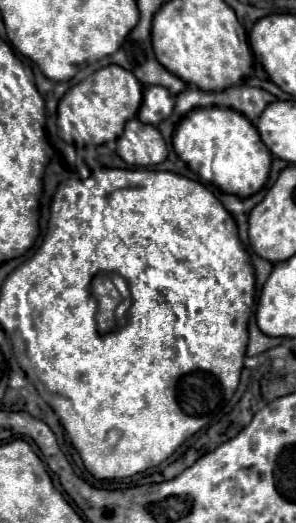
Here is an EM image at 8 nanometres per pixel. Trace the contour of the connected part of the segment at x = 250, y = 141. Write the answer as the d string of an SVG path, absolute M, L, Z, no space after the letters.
M211 106L191 110L175 130L173 148L195 174L239 198L259 192L265 186L271 168L271 152L261 144L259 132L241 112L231 108Z

